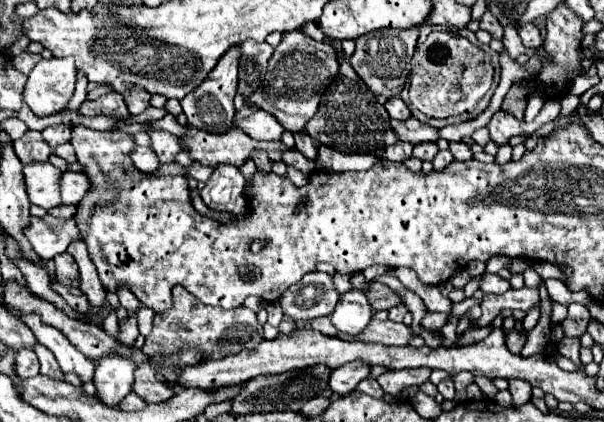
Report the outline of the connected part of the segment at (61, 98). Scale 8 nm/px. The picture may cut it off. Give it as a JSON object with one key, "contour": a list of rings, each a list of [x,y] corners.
{"contour":[[[41,59],[25,83],[25,103],[37,117],[55,115],[67,109],[75,91],[73,59]]]}

